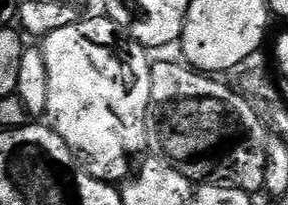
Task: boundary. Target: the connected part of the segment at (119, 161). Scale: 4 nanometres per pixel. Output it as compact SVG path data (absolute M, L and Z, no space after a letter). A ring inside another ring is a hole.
M82 17L67 28L44 35L40 43L43 56L47 60L47 115L48 125L74 152L84 158L85 170L92 178L101 182L121 184L130 177L129 157L147 146L145 122L149 118L151 100L150 51L129 37L112 18Z

